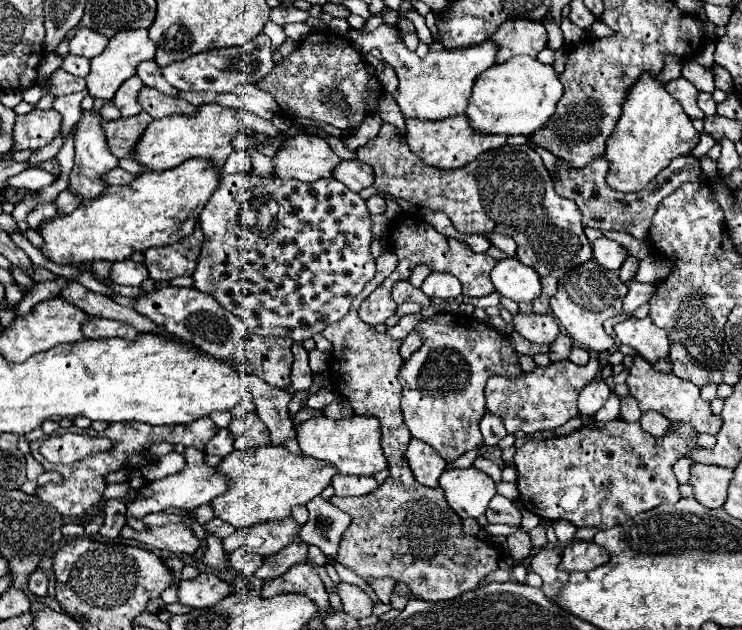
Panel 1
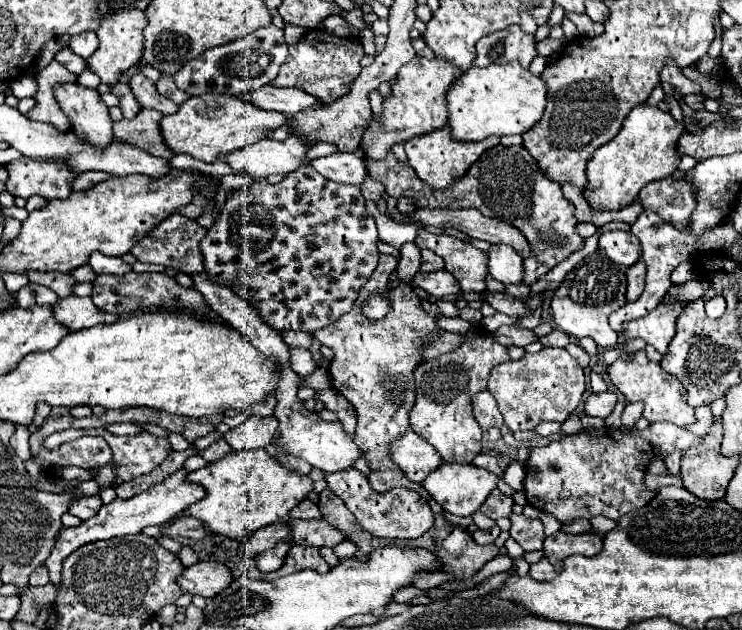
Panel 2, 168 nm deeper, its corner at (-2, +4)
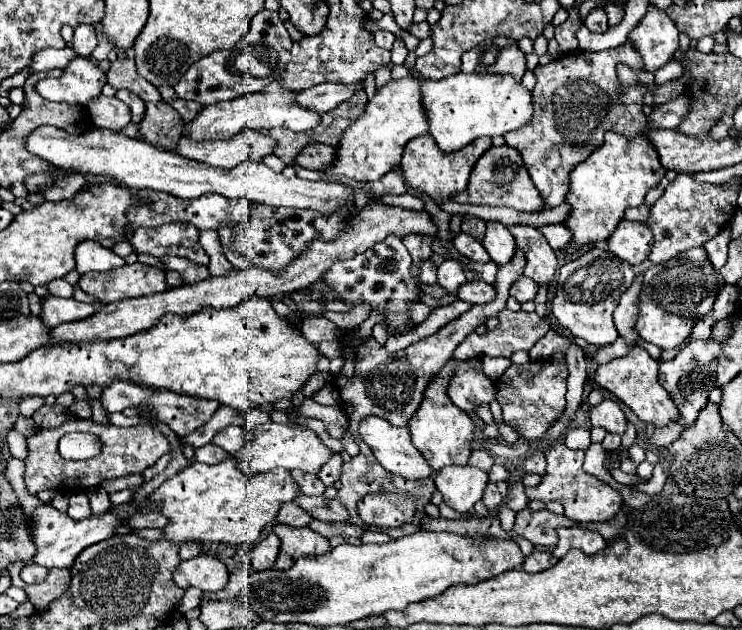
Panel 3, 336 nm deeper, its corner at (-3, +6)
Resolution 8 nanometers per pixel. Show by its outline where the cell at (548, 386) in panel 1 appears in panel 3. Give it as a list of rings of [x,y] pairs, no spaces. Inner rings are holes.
[[[552,360],[528,362],[524,366],[512,364],[510,370],[506,370],[504,376],[498,380],[498,394],[496,394],[496,400],[502,406],[504,422],[512,426],[522,438],[540,440],[566,408],[564,400],[566,378],[568,378],[568,366]]]

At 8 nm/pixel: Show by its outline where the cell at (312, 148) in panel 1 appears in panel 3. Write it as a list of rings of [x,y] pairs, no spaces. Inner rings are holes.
[[[244,130],[230,140],[212,140],[212,142],[192,142],[182,138],[176,152],[196,162],[206,162],[216,168],[234,168],[244,160],[262,162],[266,156],[274,154],[276,142],[270,136],[264,136],[256,130]]]

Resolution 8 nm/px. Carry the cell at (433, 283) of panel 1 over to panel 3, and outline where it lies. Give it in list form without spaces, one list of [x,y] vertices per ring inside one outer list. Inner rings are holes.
[[[444,260],[444,264],[438,268],[438,280],[436,284],[446,290],[446,294],[458,294],[458,286],[466,282],[464,270],[456,260]]]

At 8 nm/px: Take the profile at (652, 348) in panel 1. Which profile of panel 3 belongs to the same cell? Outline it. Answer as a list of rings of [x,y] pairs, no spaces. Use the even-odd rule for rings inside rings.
[[[702,246],[688,250],[678,258],[670,258],[670,262],[650,266],[644,272],[644,288],[640,294],[640,316],[634,330],[646,342],[652,342],[662,350],[672,350],[680,346],[692,332],[692,326],[712,310],[712,304],[718,294],[714,276],[716,272],[708,262],[706,250]],[[668,310],[686,310],[686,316],[670,314]]]

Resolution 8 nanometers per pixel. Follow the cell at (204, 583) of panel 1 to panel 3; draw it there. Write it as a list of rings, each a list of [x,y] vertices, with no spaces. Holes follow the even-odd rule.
[[[200,554],[196,558],[180,562],[180,566],[174,570],[174,582],[180,588],[194,586],[202,592],[216,592],[226,586],[228,570],[218,558]]]

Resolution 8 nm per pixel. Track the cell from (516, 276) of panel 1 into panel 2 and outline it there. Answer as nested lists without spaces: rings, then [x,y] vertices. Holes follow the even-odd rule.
[[[491,244],[487,252],[491,276],[503,284],[519,284],[523,276],[523,258],[509,244]]]

